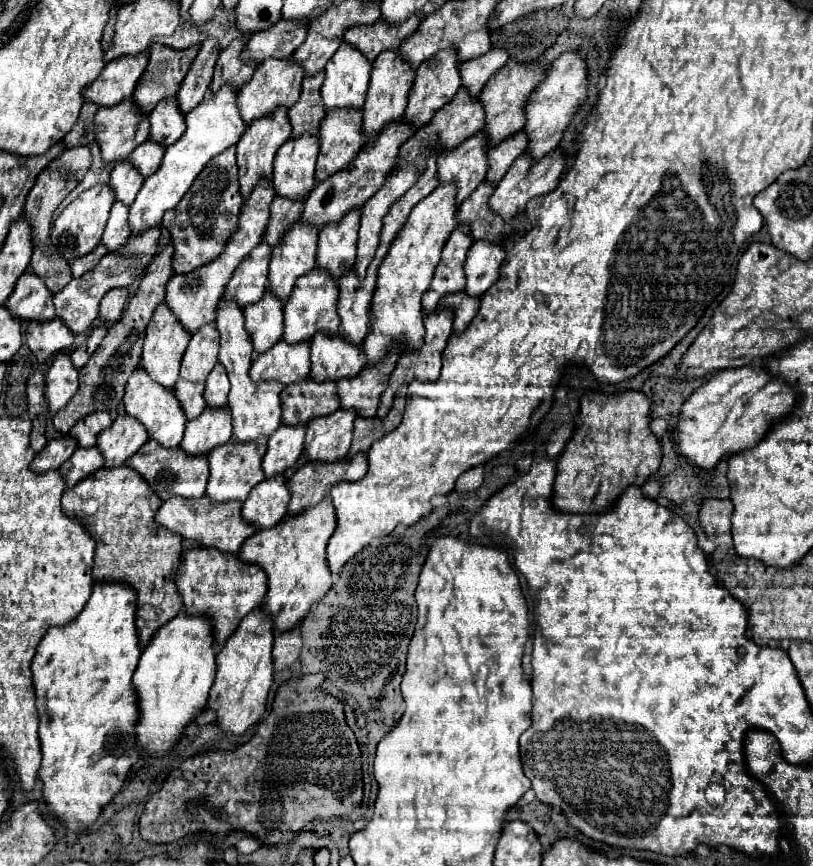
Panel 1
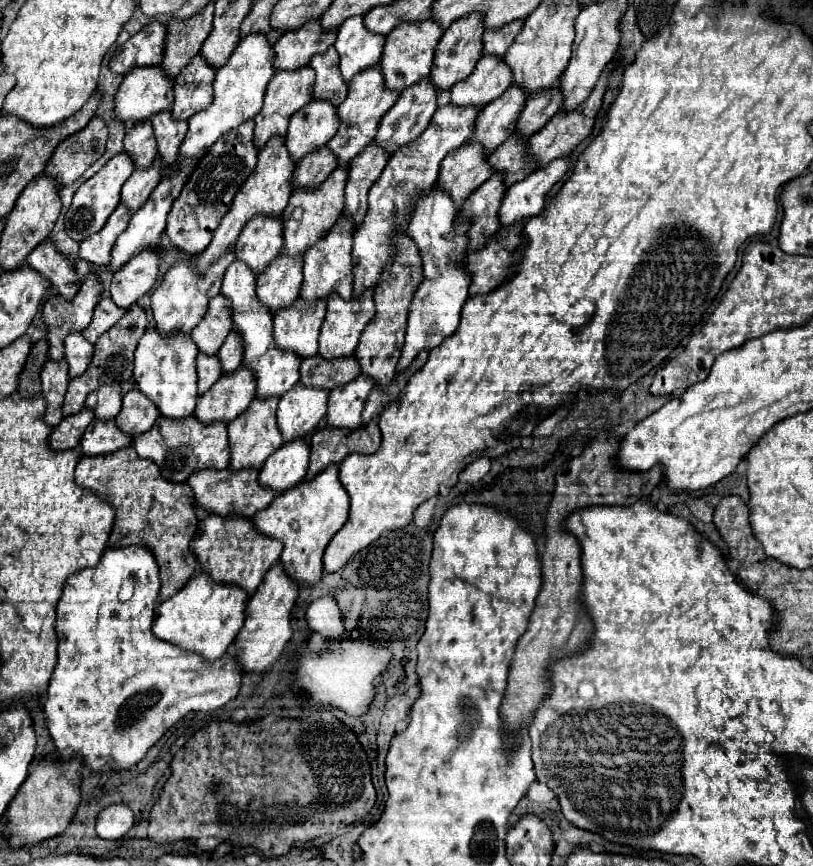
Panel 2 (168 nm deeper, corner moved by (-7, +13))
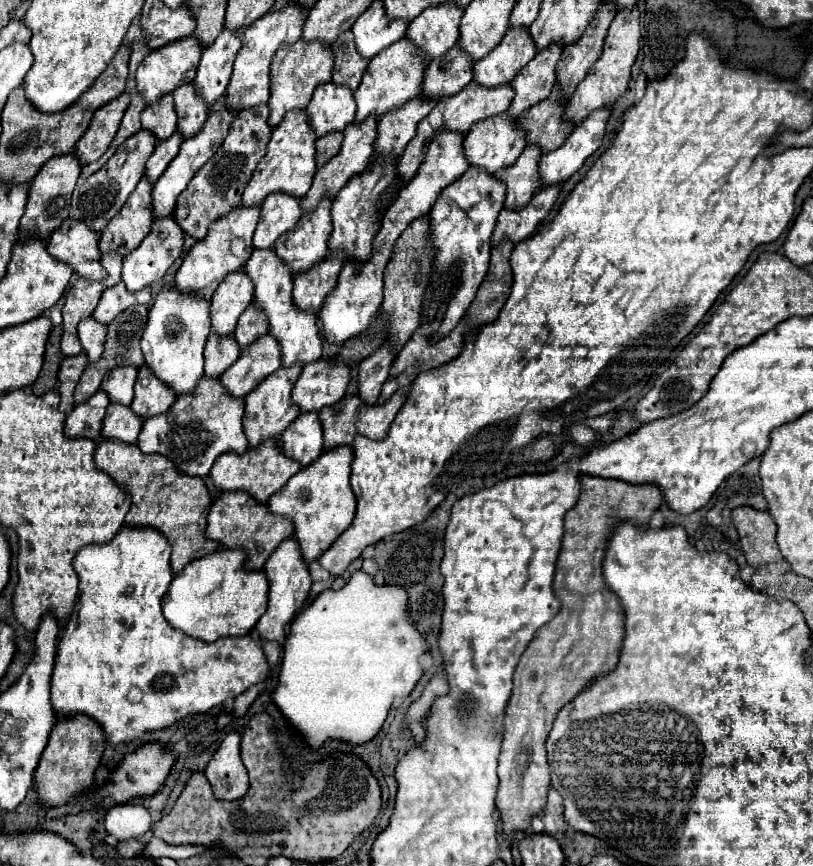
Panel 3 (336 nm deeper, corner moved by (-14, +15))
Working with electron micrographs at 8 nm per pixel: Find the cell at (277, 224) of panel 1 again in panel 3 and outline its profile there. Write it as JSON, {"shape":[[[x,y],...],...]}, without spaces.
{"shape":[[[332,132],[316,140],[316,164],[324,166],[342,148],[342,132]]]}

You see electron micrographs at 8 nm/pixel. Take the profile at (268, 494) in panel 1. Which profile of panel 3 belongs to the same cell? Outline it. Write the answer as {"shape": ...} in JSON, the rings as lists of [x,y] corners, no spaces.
{"shape":[[[318,414],[298,416],[280,436],[280,444],[286,458],[302,466],[312,464],[322,454],[322,426]]]}

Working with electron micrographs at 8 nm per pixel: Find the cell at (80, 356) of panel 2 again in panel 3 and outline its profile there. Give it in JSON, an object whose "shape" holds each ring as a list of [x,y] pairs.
{"shape":[[[94,318],[82,320],[78,324],[78,338],[82,344],[84,354],[88,356],[90,362],[96,362],[102,356],[104,350],[104,340],[106,340],[106,326],[98,324]]]}

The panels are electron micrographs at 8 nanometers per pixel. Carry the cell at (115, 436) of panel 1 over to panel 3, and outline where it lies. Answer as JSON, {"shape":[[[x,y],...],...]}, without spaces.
{"shape":[[[146,366],[138,370],[134,400],[130,406],[136,416],[140,416],[142,420],[148,420],[152,416],[164,414],[174,400],[176,400],[176,394],[168,386],[164,386]]]}

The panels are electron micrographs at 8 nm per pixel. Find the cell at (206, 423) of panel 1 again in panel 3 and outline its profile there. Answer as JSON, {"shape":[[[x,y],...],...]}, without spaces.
{"shape":[[[264,334],[240,354],[240,358],[224,372],[220,382],[230,396],[246,398],[280,366],[280,348],[272,336]]]}

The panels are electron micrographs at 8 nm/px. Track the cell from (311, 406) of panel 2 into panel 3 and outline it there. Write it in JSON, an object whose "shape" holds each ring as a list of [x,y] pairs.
{"shape":[[[316,360],[302,368],[302,374],[292,390],[292,402],[300,414],[320,412],[342,400],[350,382],[350,368]]]}

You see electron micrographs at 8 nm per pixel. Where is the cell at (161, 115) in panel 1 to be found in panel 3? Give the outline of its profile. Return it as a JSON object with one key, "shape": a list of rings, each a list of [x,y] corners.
{"shape":[[[224,30],[202,52],[200,66],[192,84],[194,84],[196,96],[202,98],[208,106],[212,106],[216,100],[222,98],[232,74],[234,56],[240,50],[240,46],[242,46],[242,38]]]}

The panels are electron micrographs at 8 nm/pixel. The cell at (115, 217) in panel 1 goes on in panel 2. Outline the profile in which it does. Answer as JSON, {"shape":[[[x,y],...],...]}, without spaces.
{"shape":[[[157,156],[153,160],[153,164],[147,170],[137,168],[129,180],[123,184],[123,192],[121,192],[121,202],[125,202],[129,206],[131,212],[137,212],[149,198],[151,190],[159,184],[161,180],[161,170],[163,170],[165,162],[161,160],[161,156]]]}

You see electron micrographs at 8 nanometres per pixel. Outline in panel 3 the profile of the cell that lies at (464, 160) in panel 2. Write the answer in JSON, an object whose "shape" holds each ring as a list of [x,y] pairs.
{"shape":[[[492,116],[488,120],[482,120],[478,122],[476,126],[470,128],[470,132],[464,136],[464,154],[466,154],[466,160],[470,162],[470,166],[476,166],[476,168],[484,168],[486,172],[494,174],[506,166],[512,166],[518,156],[522,154],[524,146],[526,146],[526,140],[524,140],[524,132],[518,130],[516,122],[512,122],[508,116]]]}

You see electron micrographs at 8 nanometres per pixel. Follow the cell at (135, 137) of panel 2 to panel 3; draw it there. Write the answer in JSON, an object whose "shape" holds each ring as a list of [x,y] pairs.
{"shape":[[[164,96],[158,102],[152,102],[142,112],[142,128],[152,132],[156,140],[166,140],[176,130],[176,112],[172,104],[172,96]]]}

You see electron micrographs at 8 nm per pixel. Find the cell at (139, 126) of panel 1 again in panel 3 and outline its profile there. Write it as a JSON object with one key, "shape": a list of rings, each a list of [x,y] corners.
{"shape":[[[194,36],[176,40],[174,44],[168,44],[160,50],[152,50],[136,70],[136,92],[140,94],[140,98],[146,104],[152,104],[152,102],[160,100],[162,96],[174,92],[178,86],[190,84],[196,76],[200,56],[202,56],[202,48]]]}

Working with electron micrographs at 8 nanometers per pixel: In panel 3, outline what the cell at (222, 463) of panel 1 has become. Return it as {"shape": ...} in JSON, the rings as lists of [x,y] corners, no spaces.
{"shape":[[[300,366],[278,368],[256,390],[252,390],[246,396],[242,426],[244,426],[244,434],[248,438],[250,448],[260,446],[264,440],[278,440],[280,434],[298,418],[298,408],[292,406],[292,400],[290,400],[290,392],[292,392],[292,376],[290,374],[294,374],[294,382],[296,382],[300,372],[302,372]]]}

